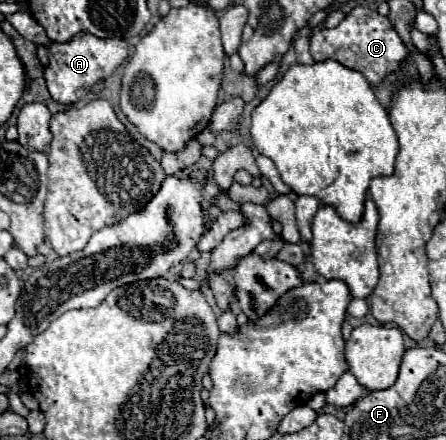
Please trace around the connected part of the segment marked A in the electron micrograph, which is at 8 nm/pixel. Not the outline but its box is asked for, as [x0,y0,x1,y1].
[44,33,128,105]

